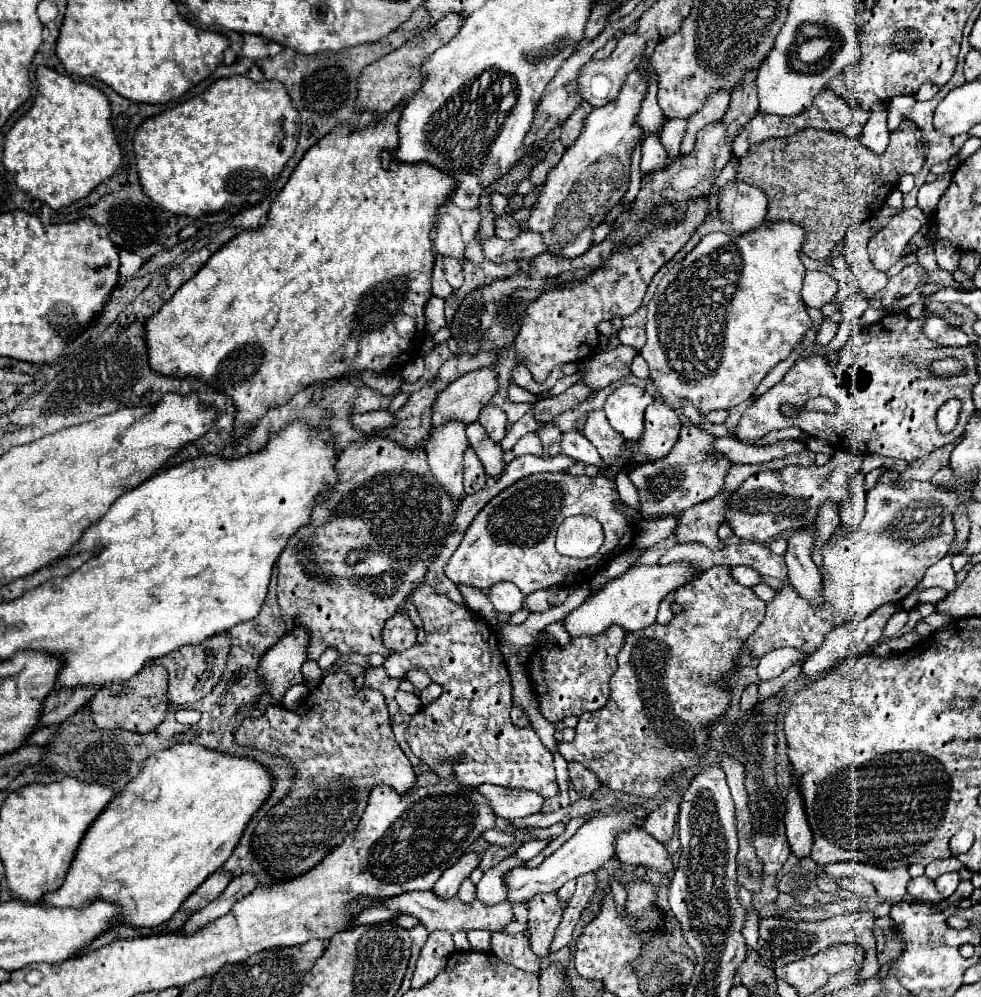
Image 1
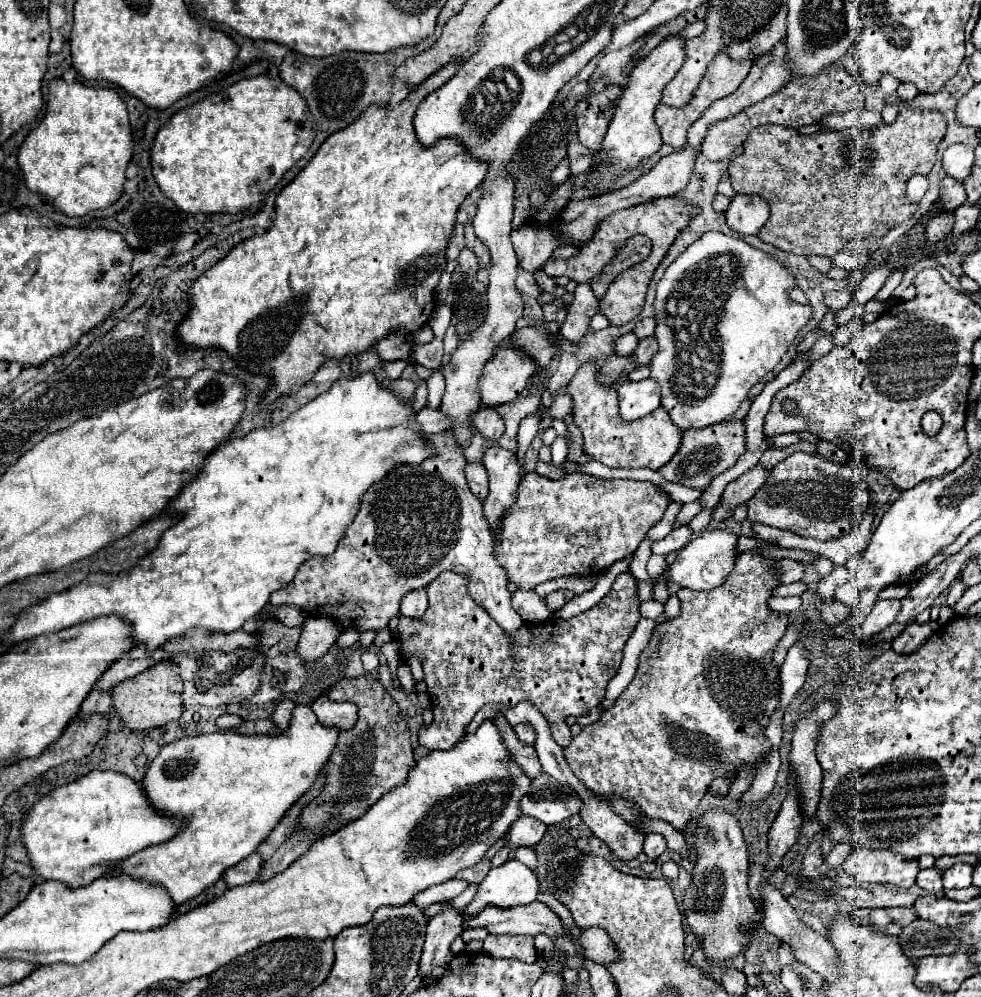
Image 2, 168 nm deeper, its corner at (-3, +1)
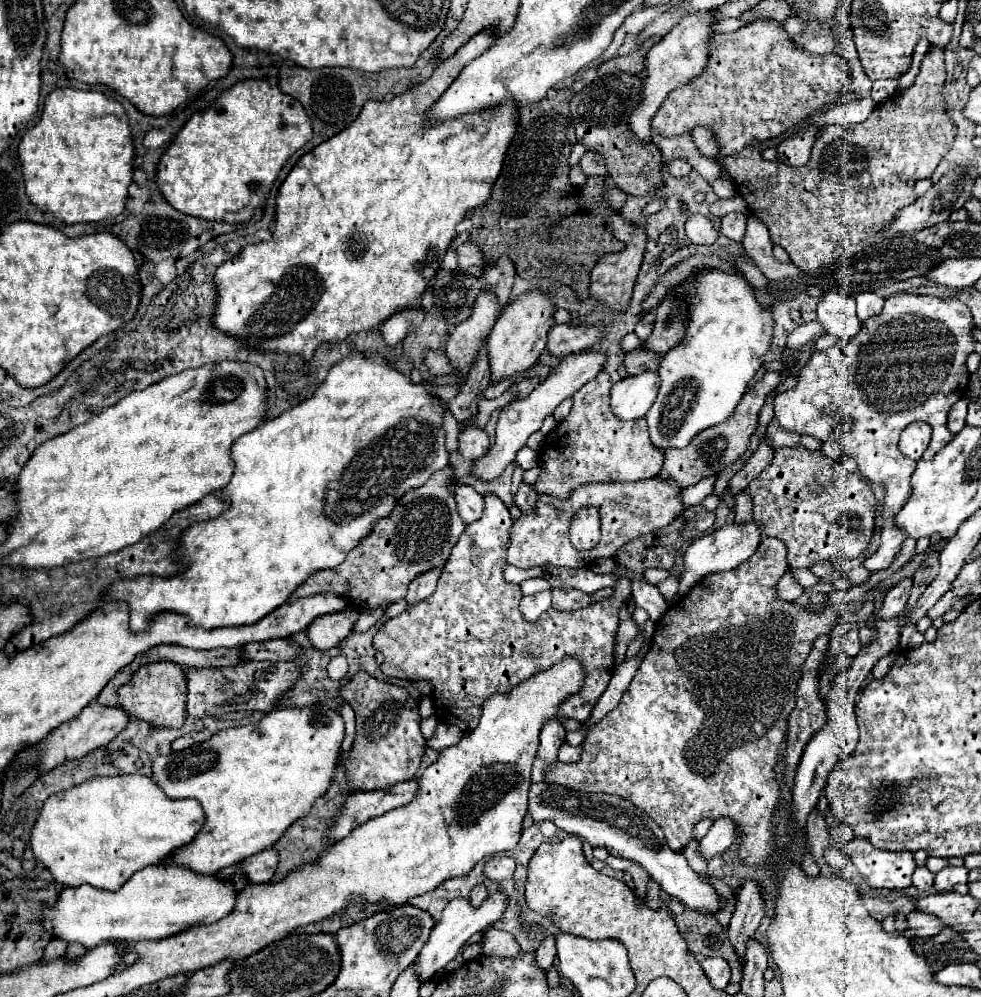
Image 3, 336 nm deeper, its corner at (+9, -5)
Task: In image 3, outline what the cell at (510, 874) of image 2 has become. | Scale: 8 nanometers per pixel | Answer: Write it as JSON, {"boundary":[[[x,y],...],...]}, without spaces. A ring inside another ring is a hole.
{"boundary":[[[494,891],[492,895],[488,895],[480,907],[474,907],[470,903],[468,897],[458,897],[452,899],[446,909],[442,911],[442,917],[436,921],[436,925],[430,931],[430,937],[426,941],[426,945],[420,951],[420,961],[416,961],[416,971],[420,975],[422,981],[428,981],[434,973],[440,973],[446,969],[446,965],[456,957],[458,949],[474,935],[474,933],[482,933],[484,929],[488,929],[490,925],[494,925],[498,919],[502,919],[504,911],[510,907],[510,895],[506,891]]]}

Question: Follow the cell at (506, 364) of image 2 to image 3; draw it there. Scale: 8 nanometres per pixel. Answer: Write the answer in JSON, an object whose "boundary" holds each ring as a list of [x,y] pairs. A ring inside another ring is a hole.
{"boundary":[[[538,291],[526,293],[506,305],[504,313],[500,315],[500,321],[496,321],[486,343],[490,361],[490,385],[498,385],[512,377],[522,377],[528,369],[536,365],[540,353],[546,347],[546,335],[554,323],[554,311],[556,307],[548,299],[548,295]]]}

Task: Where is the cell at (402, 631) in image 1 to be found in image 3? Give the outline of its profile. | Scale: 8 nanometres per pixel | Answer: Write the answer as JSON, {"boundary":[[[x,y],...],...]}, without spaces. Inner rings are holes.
{"boundary":[[[432,569],[428,573],[422,573],[420,577],[416,577],[412,581],[412,585],[408,587],[408,593],[406,593],[406,603],[408,605],[418,605],[420,601],[424,601],[426,597],[430,597],[430,593],[436,589],[436,581],[440,577],[442,569]]]}

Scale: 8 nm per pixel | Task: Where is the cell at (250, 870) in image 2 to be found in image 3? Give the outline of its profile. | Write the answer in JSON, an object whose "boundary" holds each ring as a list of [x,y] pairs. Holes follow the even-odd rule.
{"boundary":[[[264,849],[262,853],[256,853],[240,863],[240,869],[248,883],[264,883],[272,879],[274,869],[278,863],[278,855],[274,849]]]}

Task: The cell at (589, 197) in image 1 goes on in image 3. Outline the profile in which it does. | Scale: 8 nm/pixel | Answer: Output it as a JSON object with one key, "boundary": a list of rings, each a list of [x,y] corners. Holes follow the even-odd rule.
{"boundary":[[[698,11],[694,15],[682,17],[682,21],[666,33],[648,53],[646,53],[646,63],[644,63],[644,77],[642,77],[642,87],[640,87],[640,101],[634,105],[630,117],[628,117],[628,129],[640,143],[652,143],[652,131],[650,131],[650,117],[656,113],[656,109],[662,105],[664,97],[688,83],[692,77],[700,75],[700,71],[706,65],[706,43],[708,37],[712,35],[712,23],[714,19],[710,17],[710,11]]]}

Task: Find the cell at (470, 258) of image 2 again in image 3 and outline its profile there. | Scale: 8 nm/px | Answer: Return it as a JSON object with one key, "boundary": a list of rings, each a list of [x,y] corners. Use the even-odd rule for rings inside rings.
{"boundary":[[[466,241],[464,245],[460,245],[456,249],[458,255],[458,267],[470,275],[470,277],[480,277],[482,269],[484,269],[484,261],[480,257],[480,251],[476,249],[476,245],[472,245],[470,241]]]}

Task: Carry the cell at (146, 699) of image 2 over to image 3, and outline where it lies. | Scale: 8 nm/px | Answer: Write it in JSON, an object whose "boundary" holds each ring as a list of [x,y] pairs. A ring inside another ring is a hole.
{"boundary":[[[156,661],[140,667],[130,683],[118,689],[118,707],[122,707],[128,715],[134,715],[140,721],[146,721],[156,727],[182,727],[186,709],[186,677],[184,669],[172,661]]]}

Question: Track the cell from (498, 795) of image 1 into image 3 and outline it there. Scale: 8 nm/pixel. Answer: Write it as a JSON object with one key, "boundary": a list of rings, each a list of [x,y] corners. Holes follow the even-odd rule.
{"boundary":[[[540,781],[530,785],[528,815],[532,815],[534,823],[552,821],[556,827],[584,839],[592,847],[598,847],[598,845],[606,847],[610,855],[620,855],[620,857],[638,861],[650,873],[650,877],[660,883],[662,891],[676,897],[680,903],[712,915],[718,911],[716,891],[698,879],[696,871],[688,867],[682,853],[674,853],[668,847],[664,833],[656,825],[656,821],[648,817],[644,811],[636,809],[630,801],[618,795],[584,793],[584,791],[568,789],[564,785],[548,785]]]}

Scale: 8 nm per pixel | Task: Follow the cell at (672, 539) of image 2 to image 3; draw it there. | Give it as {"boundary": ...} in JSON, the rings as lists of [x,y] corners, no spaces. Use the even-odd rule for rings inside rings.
{"boundary":[[[494,493],[484,495],[484,505],[486,507],[484,507],[482,517],[470,523],[466,531],[460,535],[460,541],[454,545],[448,565],[444,565],[442,575],[438,579],[436,591],[426,601],[420,601],[420,605],[408,607],[398,617],[388,619],[382,625],[382,629],[374,635],[374,649],[384,655],[384,663],[380,665],[380,669],[386,677],[400,680],[424,680],[432,683],[434,685],[432,697],[434,697],[434,709],[436,709],[438,719],[440,721],[452,719],[460,729],[474,729],[480,717],[482,703],[488,701],[488,697],[496,693],[508,693],[521,681],[534,677],[540,671],[550,669],[552,665],[564,661],[566,657],[580,661],[580,665],[586,671],[580,693],[564,699],[556,715],[550,721],[546,721],[540,729],[540,747],[538,747],[538,755],[534,759],[531,772],[531,781],[536,783],[544,781],[546,765],[556,761],[558,749],[566,741],[566,731],[560,723],[560,715],[574,717],[580,723],[586,721],[596,701],[608,687],[608,681],[614,673],[614,639],[618,631],[618,611],[628,605],[628,599],[632,595],[632,589],[630,589],[632,581],[628,577],[618,577],[614,585],[614,593],[608,599],[592,603],[577,611],[562,612],[550,608],[541,615],[540,621],[536,621],[536,625],[528,625],[518,615],[518,603],[522,597],[520,587],[506,583],[502,577],[502,569],[506,565],[506,545],[508,545],[508,529],[512,525],[512,517],[504,501]]]}

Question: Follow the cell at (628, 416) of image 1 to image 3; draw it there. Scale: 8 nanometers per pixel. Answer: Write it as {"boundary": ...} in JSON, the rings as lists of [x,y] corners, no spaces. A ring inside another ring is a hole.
{"boundary":[[[640,373],[614,383],[610,391],[612,413],[622,421],[644,417],[656,399],[658,387],[656,373]]]}

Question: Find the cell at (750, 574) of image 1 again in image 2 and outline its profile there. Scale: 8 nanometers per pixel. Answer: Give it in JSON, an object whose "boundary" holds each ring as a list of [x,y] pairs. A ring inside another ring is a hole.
{"boundary":[[[780,559],[776,563],[776,567],[780,571],[780,581],[782,583],[794,583],[794,581],[800,581],[804,577],[804,563],[800,563],[800,561]]]}

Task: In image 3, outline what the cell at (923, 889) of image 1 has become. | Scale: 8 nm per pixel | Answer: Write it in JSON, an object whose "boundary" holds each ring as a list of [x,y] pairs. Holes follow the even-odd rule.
{"boundary":[[[918,867],[918,869],[914,871],[912,885],[914,885],[918,891],[928,891],[928,889],[932,889],[932,881],[934,881],[934,875],[932,875],[926,867]]]}

